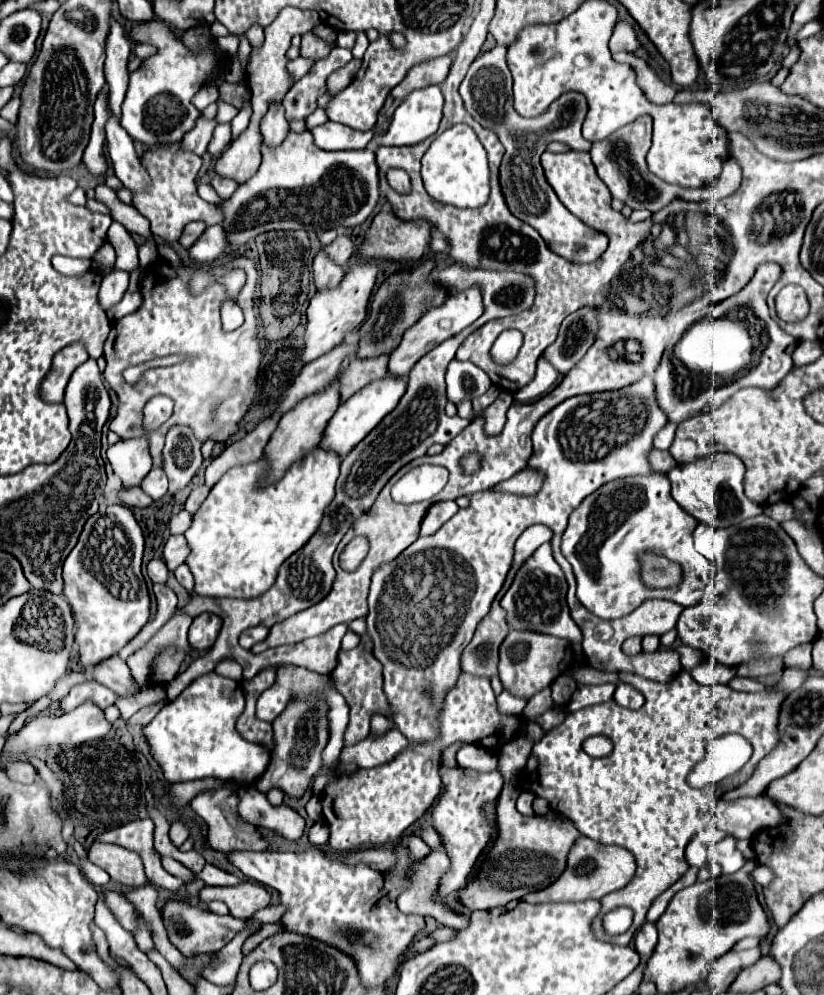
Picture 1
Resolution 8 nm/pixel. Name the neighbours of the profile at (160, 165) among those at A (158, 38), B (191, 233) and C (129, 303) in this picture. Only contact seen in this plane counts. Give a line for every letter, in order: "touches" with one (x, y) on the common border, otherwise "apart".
A: touches (162, 145)
B: touches (192, 221)
C: apart

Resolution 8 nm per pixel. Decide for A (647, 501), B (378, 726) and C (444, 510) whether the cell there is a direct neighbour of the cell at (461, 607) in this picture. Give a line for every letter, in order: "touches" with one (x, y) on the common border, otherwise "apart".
A: touches (598, 489)
B: touches (389, 721)
C: touches (441, 526)

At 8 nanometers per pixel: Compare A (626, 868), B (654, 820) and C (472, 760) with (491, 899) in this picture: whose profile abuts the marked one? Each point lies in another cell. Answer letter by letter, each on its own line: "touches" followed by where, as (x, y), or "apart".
A: touches (559, 876)
B: touches (569, 819)
C: touches (496, 761)

